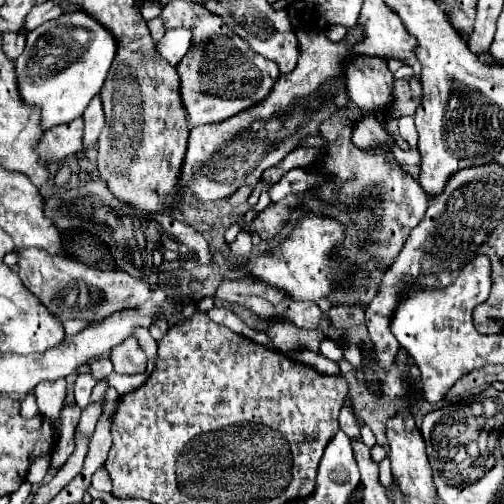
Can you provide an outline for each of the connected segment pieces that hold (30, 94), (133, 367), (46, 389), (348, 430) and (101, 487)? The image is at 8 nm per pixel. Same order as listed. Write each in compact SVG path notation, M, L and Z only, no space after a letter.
M77 10L71 14L61 14L57 20L45 22L41 28L35 28L33 32L27 34L27 46L25 52L15 60L15 72L17 72L17 88L21 92L21 100L27 106L39 108L41 110L41 130L47 132L53 126L67 124L79 116L83 116L83 110L91 102L93 96L99 94L105 76L111 68L111 62L115 58L115 38L111 36L109 30L105 30L95 18L89 14Z
M135 338L125 340L109 354L113 370L117 374L141 374L147 368L147 356Z
M53 380L53 382L41 382L35 386L35 398L37 398L37 406L39 412L51 420L51 424L55 426L55 430L59 432L61 426L61 408L65 404L65 380Z
M347 394L345 402L343 402L343 410L341 410L341 414L339 414L339 424L341 424L341 430L343 430L351 440L355 440L355 438L361 438L361 432L359 432L357 418L355 418L355 414L353 414L353 406L351 406L351 400L349 400L349 398L351 398L351 396Z
M101 466L93 474L93 488L99 492L111 492L111 480L109 480L109 472L105 470L105 466Z

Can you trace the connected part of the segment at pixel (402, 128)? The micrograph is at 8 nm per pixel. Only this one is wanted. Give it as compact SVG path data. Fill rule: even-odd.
M401 116L399 118L399 134L407 140L407 144L411 148L417 148L417 130L415 130L413 116Z

